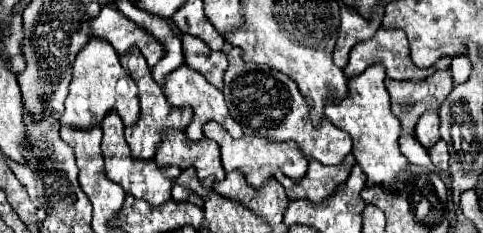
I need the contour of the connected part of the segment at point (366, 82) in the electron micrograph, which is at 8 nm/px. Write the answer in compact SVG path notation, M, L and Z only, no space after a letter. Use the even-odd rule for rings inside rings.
M370 65L362 75L350 79L350 95L340 101L328 101L324 115L336 125L338 129L346 131L352 141L352 153L366 173L368 181L366 187L382 187L386 191L394 191L398 183L398 175L410 167L410 161L400 151L400 135L402 135L402 123L394 113L390 111L390 97L384 87L384 67L382 65Z

